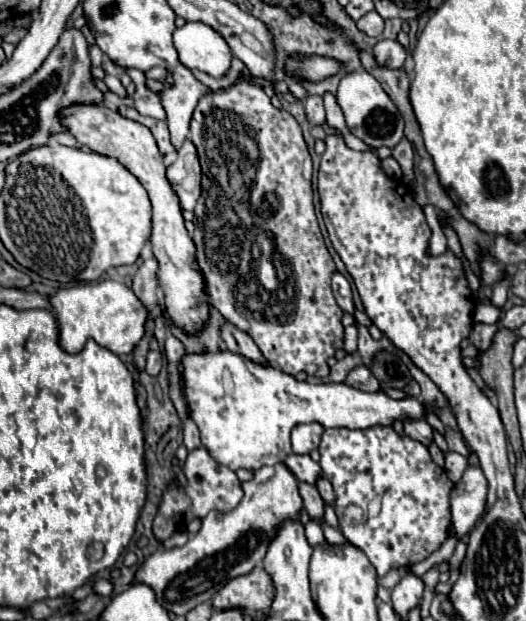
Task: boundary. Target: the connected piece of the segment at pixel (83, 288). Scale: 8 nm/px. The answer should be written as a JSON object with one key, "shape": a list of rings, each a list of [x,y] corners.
{"shape":[[[117,280],[87,282],[78,286],[62,287],[49,296],[53,314],[59,326],[59,344],[65,352],[81,352],[87,338],[93,338],[99,346],[115,352],[129,354],[143,338],[145,332],[145,308],[137,302],[131,288]]]}

